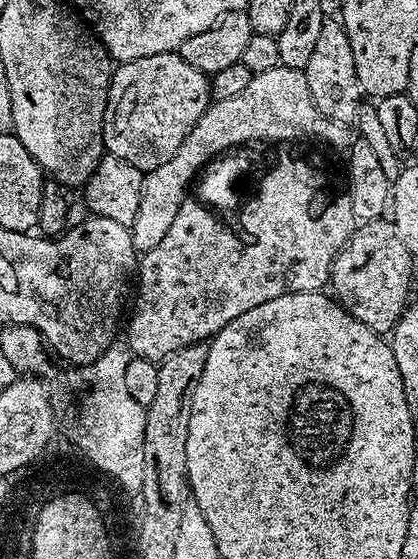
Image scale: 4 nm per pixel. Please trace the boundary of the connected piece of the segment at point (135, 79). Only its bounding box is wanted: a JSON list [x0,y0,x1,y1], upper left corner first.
[101,53,210,172]

